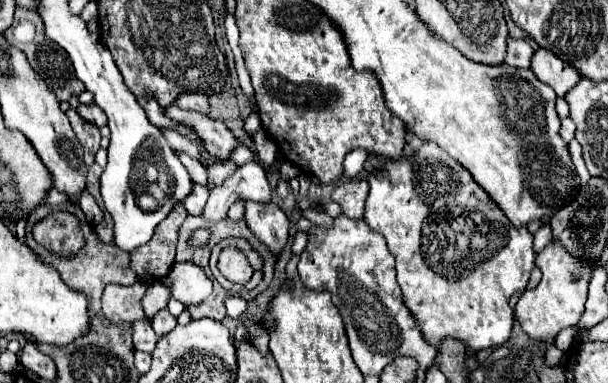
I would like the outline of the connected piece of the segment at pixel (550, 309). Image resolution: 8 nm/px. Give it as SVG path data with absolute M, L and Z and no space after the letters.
M550 242L540 254L536 254L536 266L542 270L542 280L536 288L524 290L520 294L520 300L514 308L514 318L530 338L546 344L548 366L558 366L564 352L556 348L556 336L560 334L560 330L578 324L578 320L582 318L592 270L590 266L582 266L578 258L570 258L560 242Z

